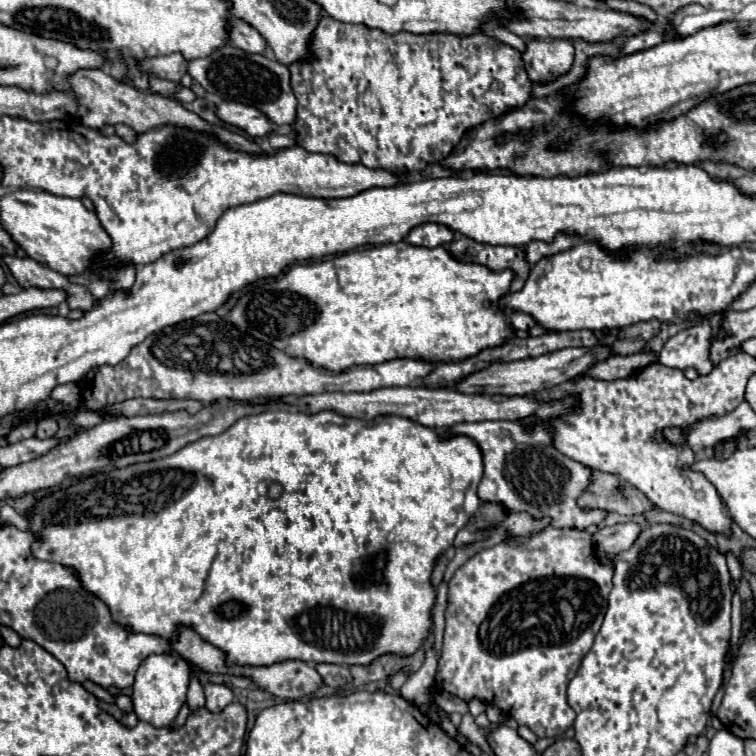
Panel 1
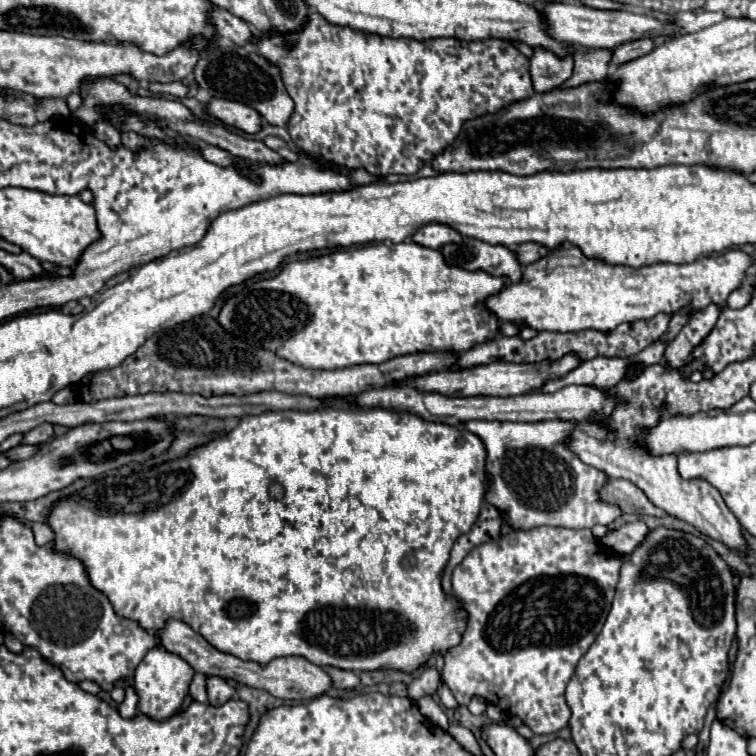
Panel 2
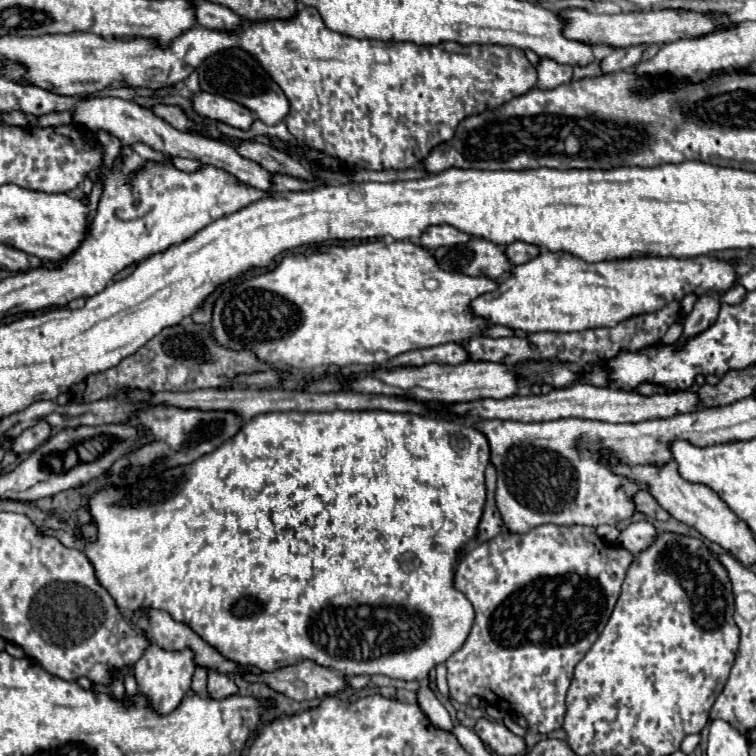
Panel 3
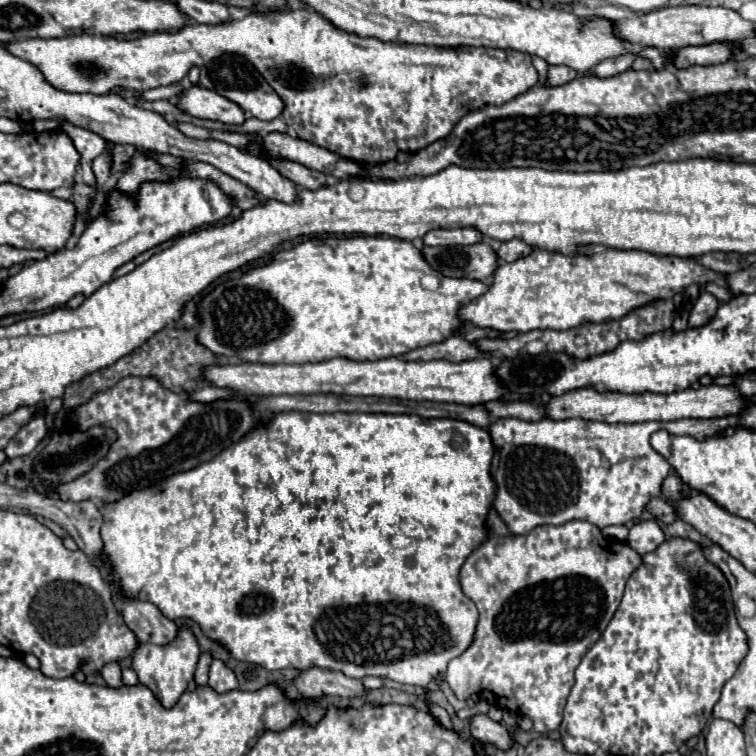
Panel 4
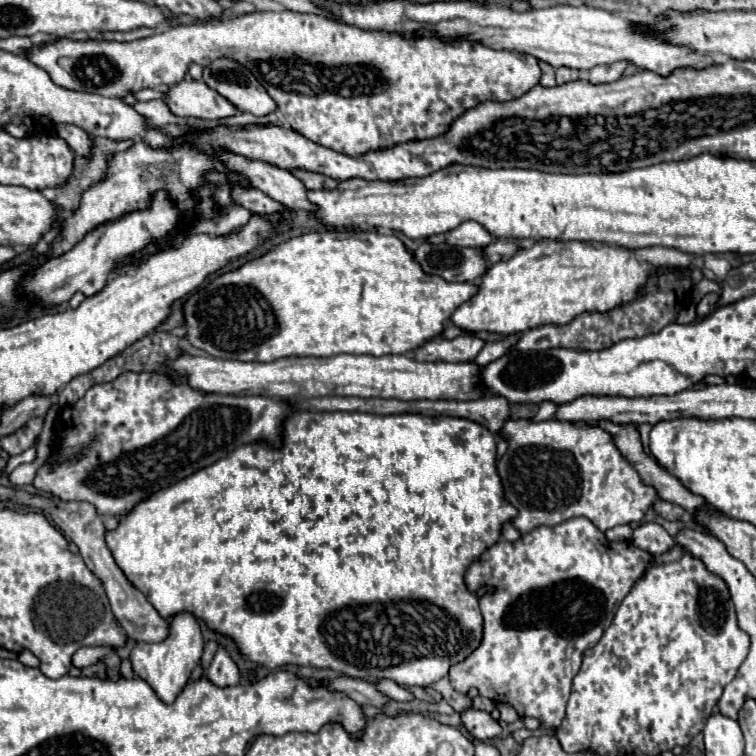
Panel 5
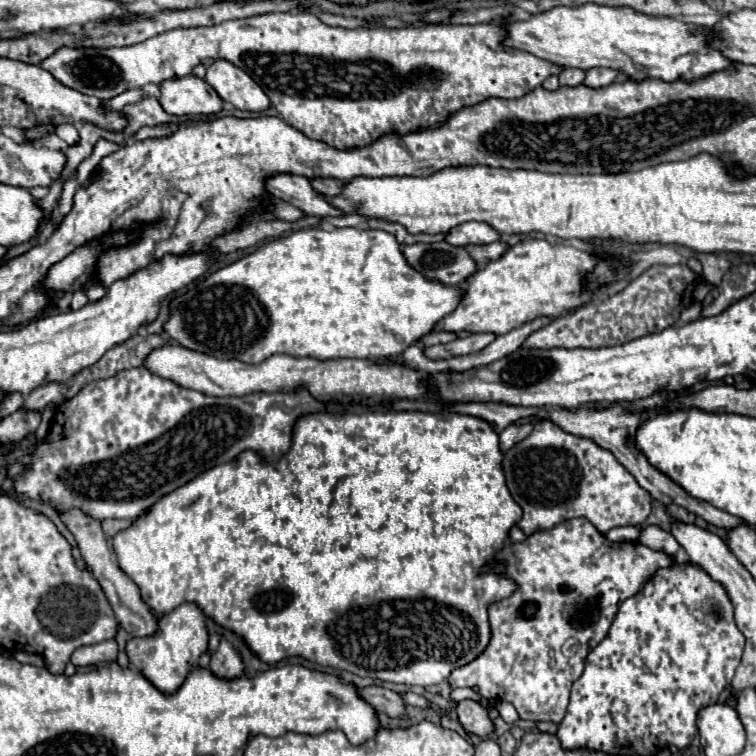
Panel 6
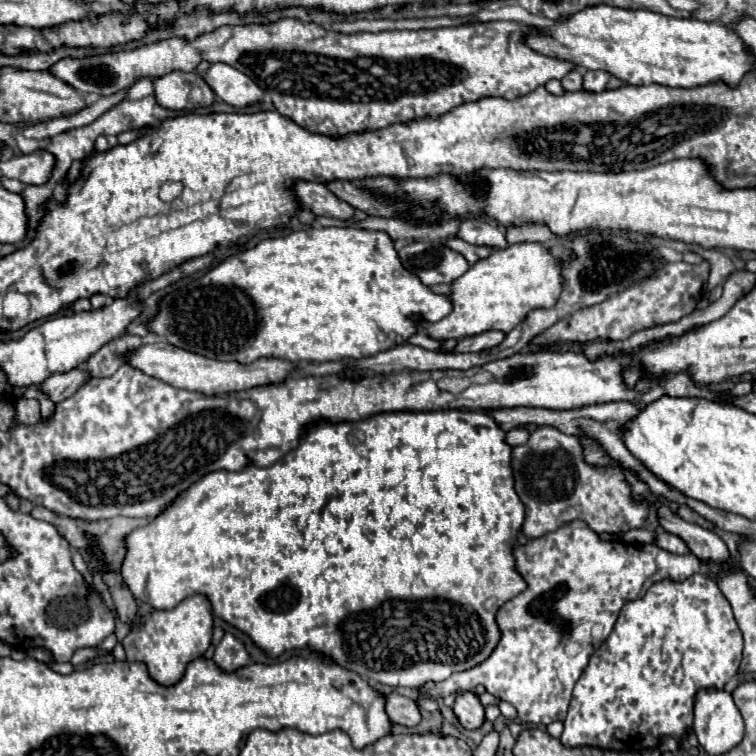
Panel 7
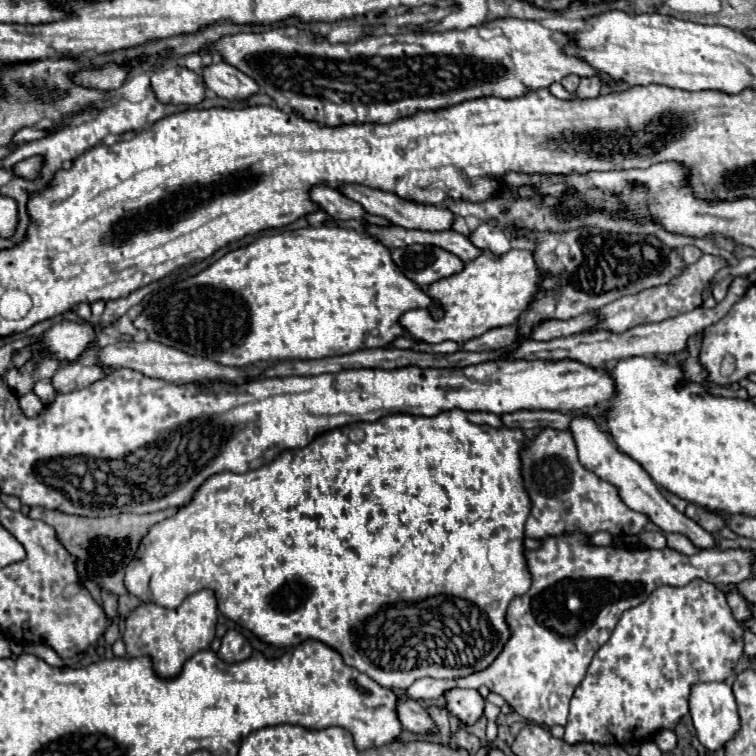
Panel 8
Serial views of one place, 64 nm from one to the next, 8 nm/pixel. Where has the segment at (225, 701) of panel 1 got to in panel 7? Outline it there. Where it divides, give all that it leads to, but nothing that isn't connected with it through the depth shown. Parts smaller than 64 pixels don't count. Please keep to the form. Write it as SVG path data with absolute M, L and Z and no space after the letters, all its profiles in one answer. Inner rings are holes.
M224 634L222 642L216 646L216 652L212 660L226 672L234 672L250 662L250 656L246 652L246 646L234 636L234 634Z

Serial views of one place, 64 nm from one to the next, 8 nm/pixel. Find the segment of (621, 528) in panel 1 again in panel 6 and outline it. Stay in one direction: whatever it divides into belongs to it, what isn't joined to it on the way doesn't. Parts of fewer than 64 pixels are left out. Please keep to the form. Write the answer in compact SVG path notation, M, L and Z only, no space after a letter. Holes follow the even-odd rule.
M658 526L642 528L642 534L640 534L638 542L644 544L644 546L648 546L648 548L652 548L652 550L660 550L660 552L664 552L668 556L676 556L678 550L682 550L680 544L678 544L678 540L670 532L660 530Z

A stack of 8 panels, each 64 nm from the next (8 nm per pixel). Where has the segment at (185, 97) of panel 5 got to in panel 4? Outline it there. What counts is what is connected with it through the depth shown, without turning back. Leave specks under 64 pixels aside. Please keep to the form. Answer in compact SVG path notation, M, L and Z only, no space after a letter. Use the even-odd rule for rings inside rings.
M190 84L182 88L182 92L176 98L176 106L184 114L196 118L220 120L226 124L242 124L246 120L246 114L238 104L200 84Z

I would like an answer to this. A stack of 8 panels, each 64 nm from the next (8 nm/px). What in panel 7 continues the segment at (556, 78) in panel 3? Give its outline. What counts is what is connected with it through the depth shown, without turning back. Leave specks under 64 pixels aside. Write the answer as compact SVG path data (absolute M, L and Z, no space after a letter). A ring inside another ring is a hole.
M572 70L562 78L562 86L566 92L578 92L582 88L582 72Z

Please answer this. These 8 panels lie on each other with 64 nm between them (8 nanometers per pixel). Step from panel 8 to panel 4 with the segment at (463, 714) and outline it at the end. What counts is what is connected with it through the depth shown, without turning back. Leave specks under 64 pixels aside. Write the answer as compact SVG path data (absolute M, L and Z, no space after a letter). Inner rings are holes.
M476 714L470 718L470 734L482 744L496 744L502 750L512 744L512 736L508 734L508 730L486 714Z

